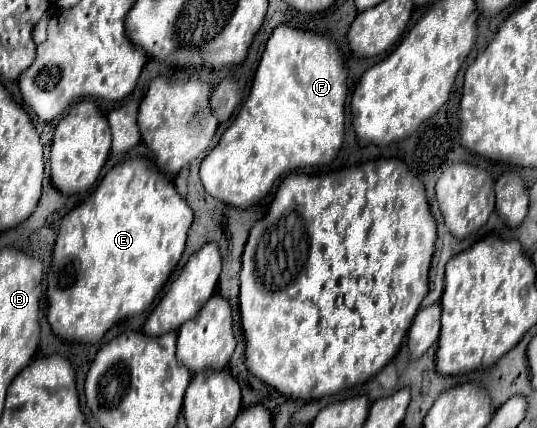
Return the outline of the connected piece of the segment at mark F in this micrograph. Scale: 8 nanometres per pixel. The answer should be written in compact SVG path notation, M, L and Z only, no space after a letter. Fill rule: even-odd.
M286 23L274 27L256 69L252 91L246 103L220 137L218 145L202 161L200 179L204 191L222 203L246 209L258 203L258 199L262 199L284 173L332 163L344 143L344 103L348 93L346 79L346 61L330 35L302 31Z

